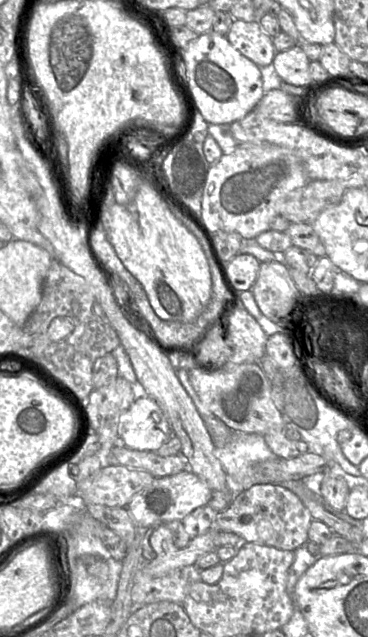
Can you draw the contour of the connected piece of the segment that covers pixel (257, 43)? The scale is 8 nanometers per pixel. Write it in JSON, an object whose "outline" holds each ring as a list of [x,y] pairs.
{"outline":[[[235,19],[226,37],[235,49],[259,67],[270,66],[276,53],[279,53],[273,45],[272,38],[264,32],[258,21]]]}

